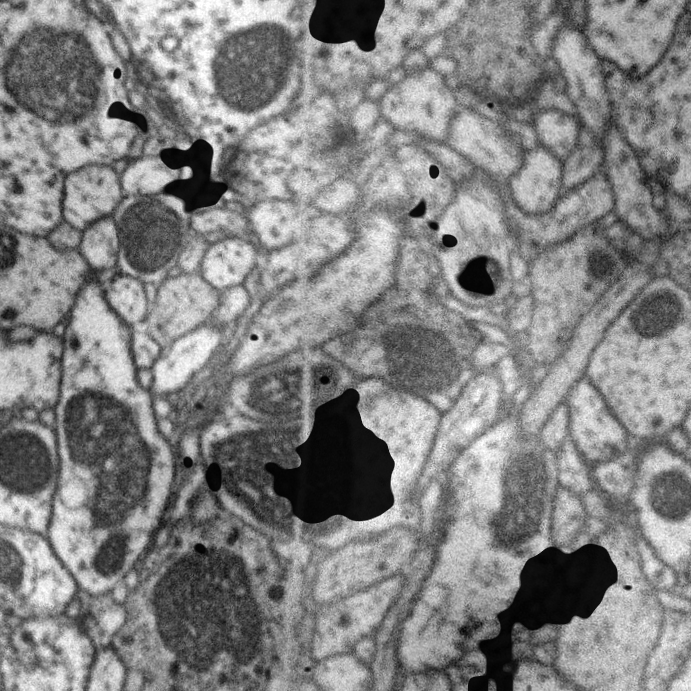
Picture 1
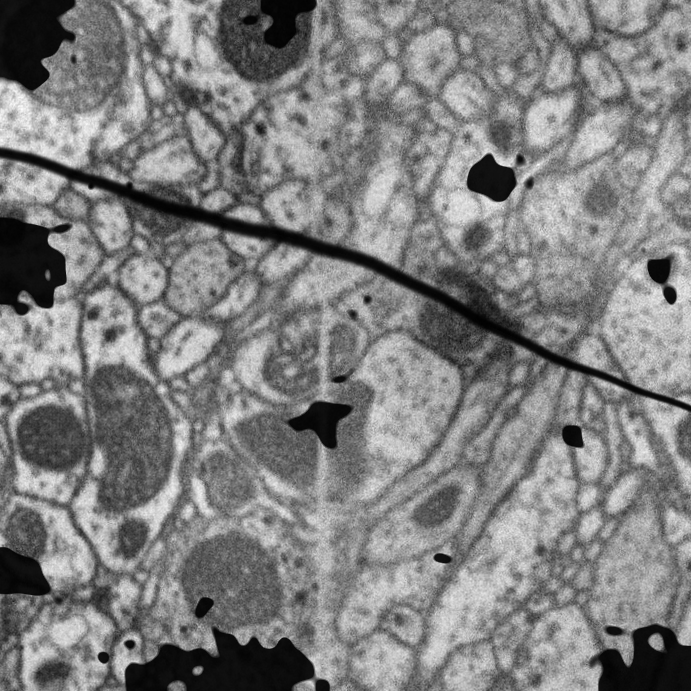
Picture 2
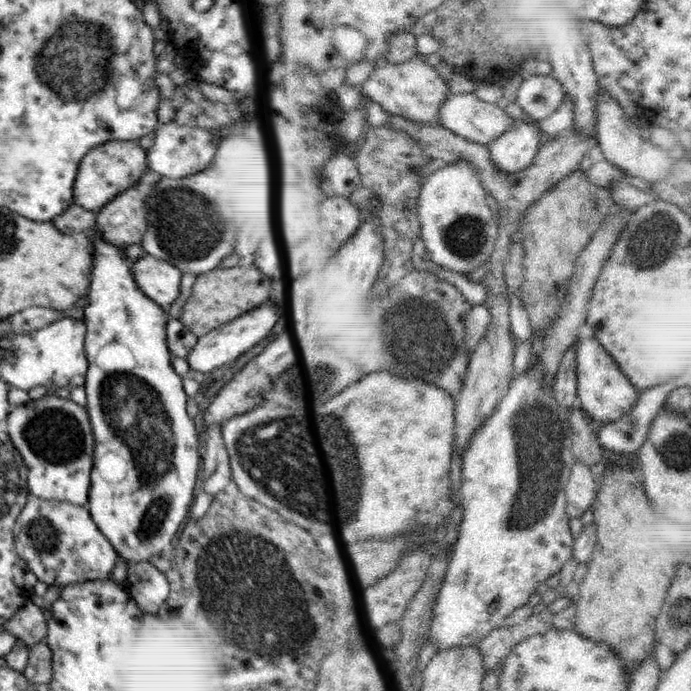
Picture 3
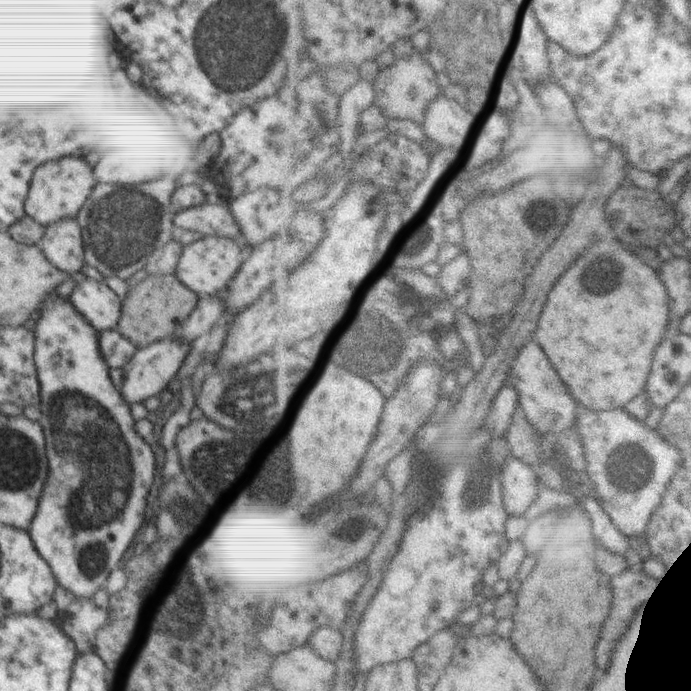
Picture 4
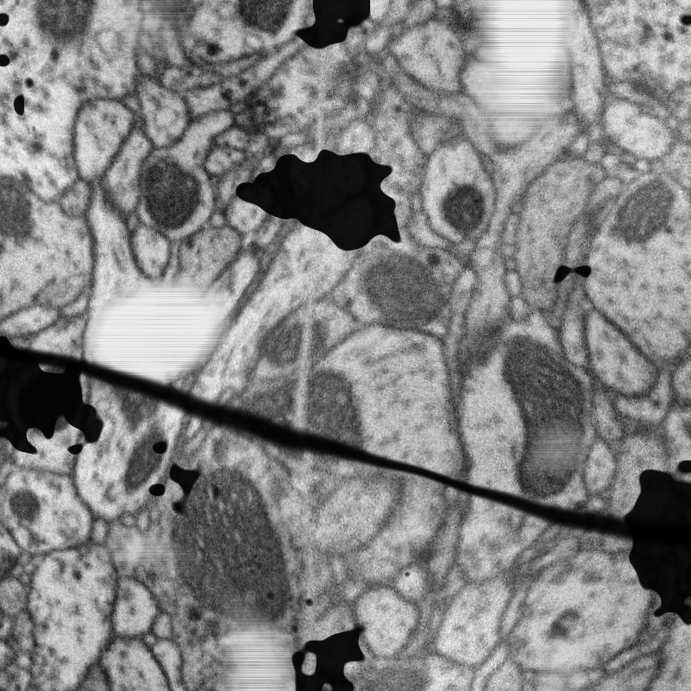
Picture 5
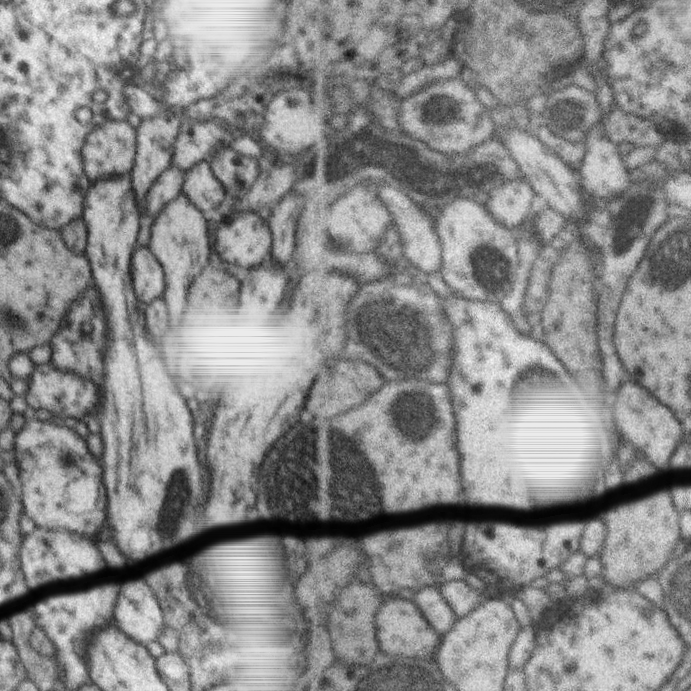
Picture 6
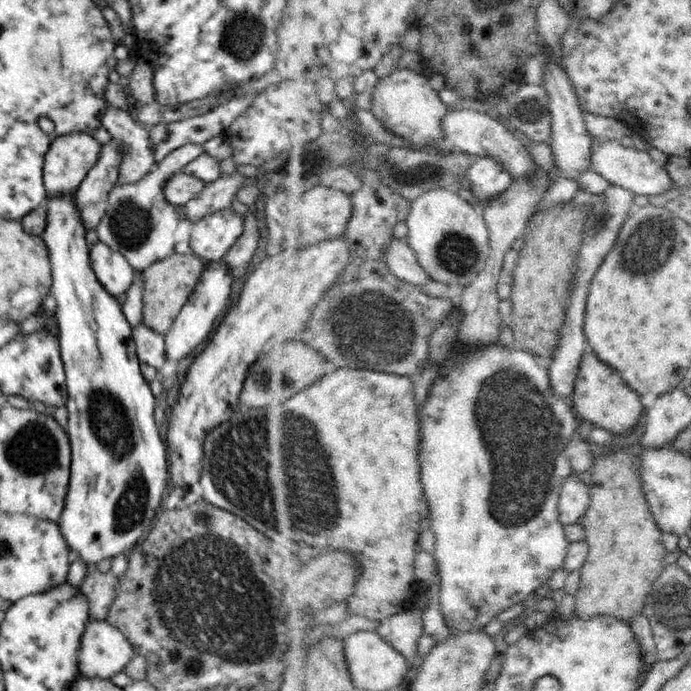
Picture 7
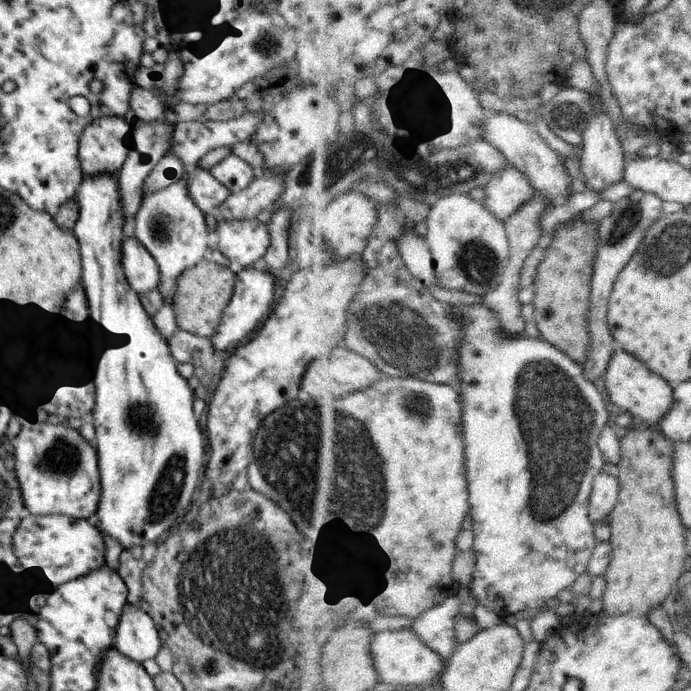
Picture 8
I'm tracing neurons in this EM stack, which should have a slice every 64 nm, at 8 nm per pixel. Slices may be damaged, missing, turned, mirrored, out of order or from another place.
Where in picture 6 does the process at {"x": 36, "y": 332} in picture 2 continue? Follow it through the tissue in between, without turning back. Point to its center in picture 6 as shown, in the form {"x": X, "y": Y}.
{"x": 65, "y": 395}

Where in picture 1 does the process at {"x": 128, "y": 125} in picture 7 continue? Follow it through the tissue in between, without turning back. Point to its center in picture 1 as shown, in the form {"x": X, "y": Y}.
{"x": 148, "y": 176}

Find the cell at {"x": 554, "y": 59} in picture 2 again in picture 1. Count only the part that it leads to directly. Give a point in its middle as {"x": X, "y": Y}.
{"x": 561, "y": 133}

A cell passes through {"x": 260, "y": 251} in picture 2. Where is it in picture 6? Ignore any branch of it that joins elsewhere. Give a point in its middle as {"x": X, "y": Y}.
{"x": 246, "y": 240}

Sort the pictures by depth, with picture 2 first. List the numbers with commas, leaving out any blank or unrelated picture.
2, 4, 1, 3, 5, 7, 8, 6

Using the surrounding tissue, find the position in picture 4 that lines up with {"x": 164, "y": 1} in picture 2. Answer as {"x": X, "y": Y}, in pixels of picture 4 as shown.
{"x": 133, "y": 9}

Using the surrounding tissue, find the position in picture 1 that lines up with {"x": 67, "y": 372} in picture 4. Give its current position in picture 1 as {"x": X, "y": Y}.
{"x": 88, "y": 374}

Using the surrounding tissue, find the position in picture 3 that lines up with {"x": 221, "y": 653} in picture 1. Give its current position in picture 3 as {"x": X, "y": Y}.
{"x": 264, "y": 634}

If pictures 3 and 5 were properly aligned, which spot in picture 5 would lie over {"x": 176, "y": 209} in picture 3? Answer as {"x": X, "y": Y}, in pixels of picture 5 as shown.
{"x": 161, "y": 176}

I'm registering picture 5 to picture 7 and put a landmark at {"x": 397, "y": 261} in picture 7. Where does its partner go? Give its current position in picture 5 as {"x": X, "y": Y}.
{"x": 413, "y": 225}

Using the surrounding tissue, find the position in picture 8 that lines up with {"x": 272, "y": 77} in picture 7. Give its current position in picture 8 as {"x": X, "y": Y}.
{"x": 295, "y": 81}

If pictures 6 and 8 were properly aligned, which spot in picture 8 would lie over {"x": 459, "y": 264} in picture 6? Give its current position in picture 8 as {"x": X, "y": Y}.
{"x": 449, "y": 265}

